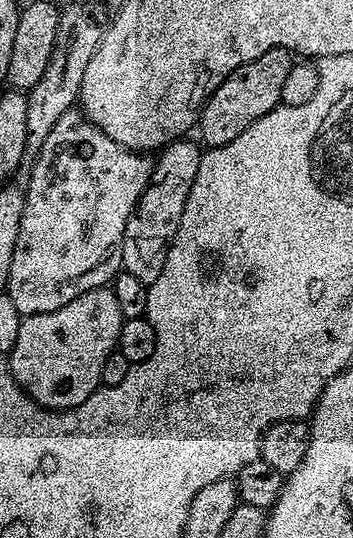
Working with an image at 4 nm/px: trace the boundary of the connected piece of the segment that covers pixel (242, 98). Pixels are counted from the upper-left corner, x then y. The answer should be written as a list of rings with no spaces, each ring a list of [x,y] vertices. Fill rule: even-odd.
[[[280,46],[235,68],[235,72],[231,72],[231,76],[227,76],[227,80],[223,80],[219,88],[215,88],[213,95],[205,99],[199,119],[200,141],[206,147],[231,144],[231,140],[235,140],[239,132],[251,128],[251,124],[255,124],[259,116],[267,116],[267,112],[282,105],[283,83],[287,81],[294,61],[294,55]]]

